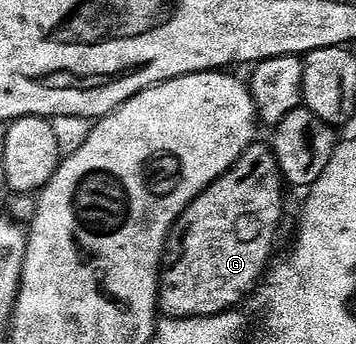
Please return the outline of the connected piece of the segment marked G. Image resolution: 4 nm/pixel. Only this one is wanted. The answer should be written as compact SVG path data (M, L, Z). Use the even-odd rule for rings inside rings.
M253 144L239 160L223 176L218 180L214 180L214 184L210 184L202 193L196 197L192 203L186 208L186 212L176 222L174 231L174 250L176 246L176 267L173 270L165 269L160 279L161 295L168 294L192 294L196 290L196 310L195 317L205 318L206 316L214 316L215 314L225 314L227 310L235 310L241 304L240 301L251 292L252 289L261 285L262 279L265 277L266 271L269 269L270 263L273 261L272 253L276 250L276 237L280 234L280 221L284 218L284 190L286 191L286 183L284 175L280 173L280 165L273 154L271 145Z

